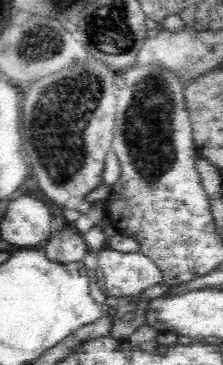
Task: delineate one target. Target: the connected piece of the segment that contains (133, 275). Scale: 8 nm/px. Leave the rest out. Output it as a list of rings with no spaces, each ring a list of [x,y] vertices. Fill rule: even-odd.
[[[103,248],[97,255],[103,273],[103,288],[113,300],[135,295],[155,284],[162,283],[162,271],[149,257],[140,252],[122,253]]]

